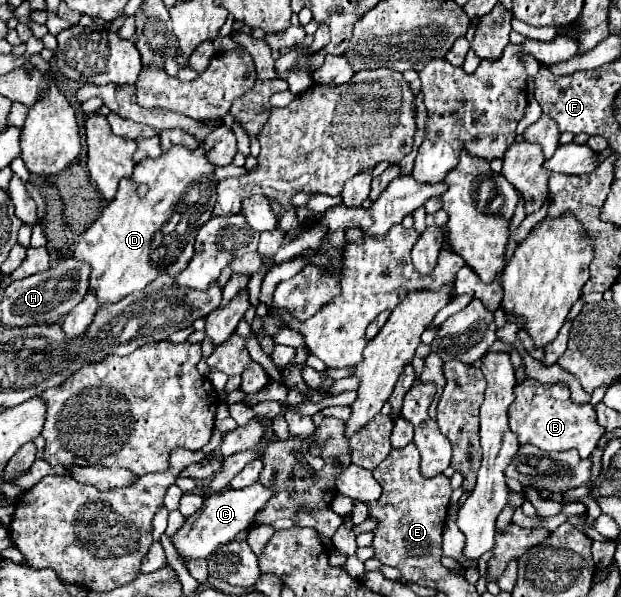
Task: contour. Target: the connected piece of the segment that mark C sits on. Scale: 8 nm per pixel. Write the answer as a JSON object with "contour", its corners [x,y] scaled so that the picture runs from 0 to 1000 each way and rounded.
{"contour":[[[419,807],[403,811],[390,821],[361,821],[354,827],[335,831],[329,838],[329,848],[322,858],[306,864],[300,878],[287,888],[280,898],[280,918],[287,921],[293,938],[316,938],[316,935],[335,935],[354,911],[367,911],[377,905],[383,891],[399,888],[412,874],[412,861],[425,854],[425,844],[441,831],[438,814],[425,814]]]}

